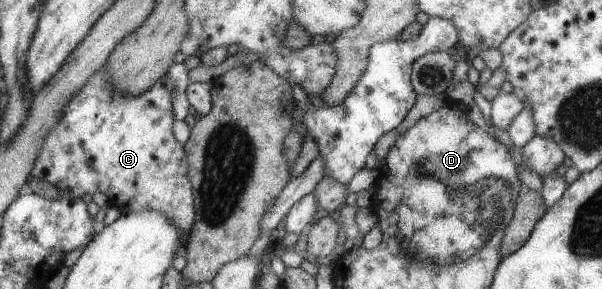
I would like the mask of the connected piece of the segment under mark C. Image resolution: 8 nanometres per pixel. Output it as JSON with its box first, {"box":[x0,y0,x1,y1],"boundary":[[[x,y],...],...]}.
{"box":[30,65,194,241],"boundary":[[[101,65],[87,81],[87,85],[77,95],[73,95],[73,99],[65,107],[61,121],[47,135],[30,177],[48,180],[63,197],[69,195],[73,199],[87,193],[92,196],[96,191],[101,191],[107,196],[109,206],[118,208],[122,213],[141,213],[149,209],[159,211],[167,219],[171,219],[175,227],[179,227],[179,233],[183,235],[183,241],[186,241],[194,223],[194,192],[187,177],[185,152],[171,133],[174,116],[171,91],[174,91],[175,83],[165,74],[151,89],[139,93],[137,97],[121,95],[107,83],[105,66]]]}

